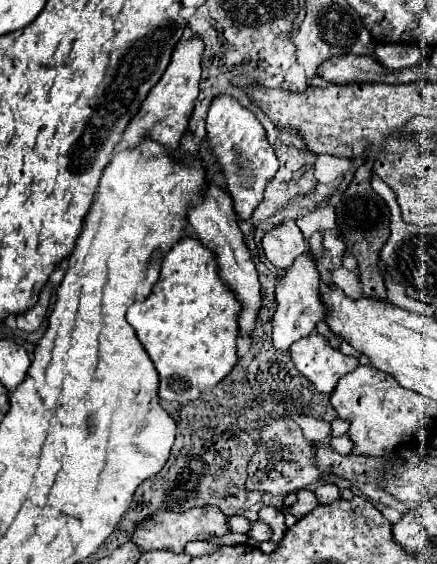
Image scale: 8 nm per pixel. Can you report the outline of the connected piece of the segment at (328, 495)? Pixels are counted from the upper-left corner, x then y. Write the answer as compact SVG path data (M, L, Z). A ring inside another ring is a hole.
M323 484L319 488L315 488L315 496L319 504L331 504L339 498L339 488L333 484Z

